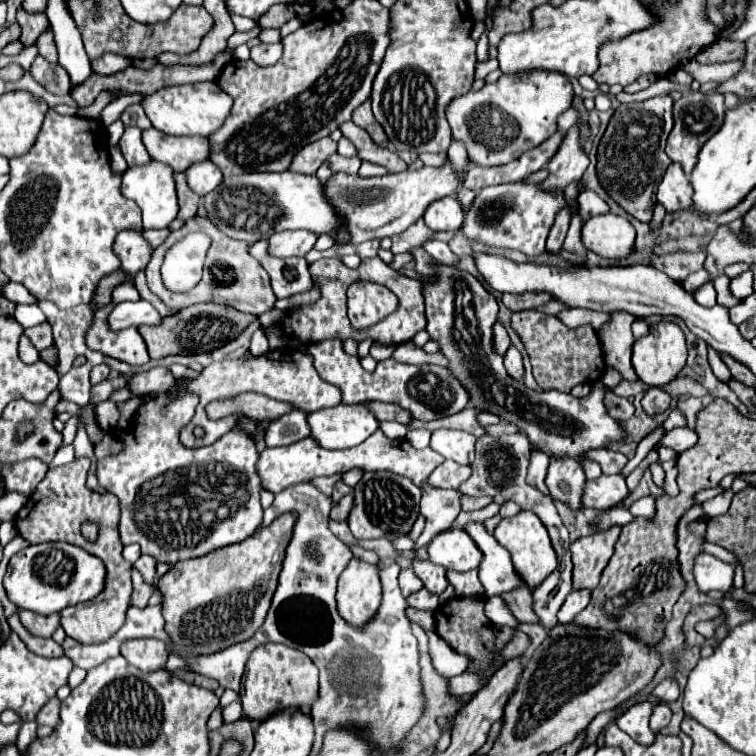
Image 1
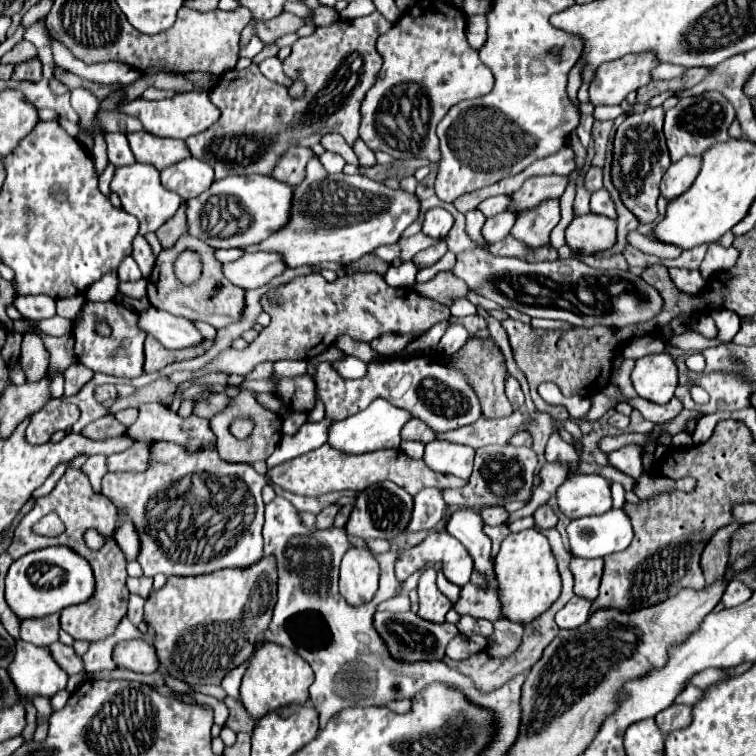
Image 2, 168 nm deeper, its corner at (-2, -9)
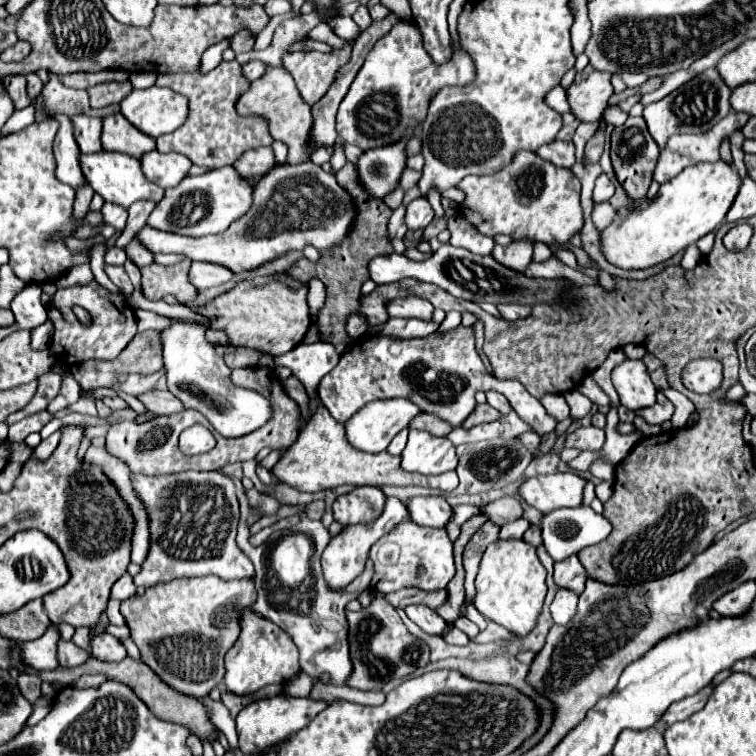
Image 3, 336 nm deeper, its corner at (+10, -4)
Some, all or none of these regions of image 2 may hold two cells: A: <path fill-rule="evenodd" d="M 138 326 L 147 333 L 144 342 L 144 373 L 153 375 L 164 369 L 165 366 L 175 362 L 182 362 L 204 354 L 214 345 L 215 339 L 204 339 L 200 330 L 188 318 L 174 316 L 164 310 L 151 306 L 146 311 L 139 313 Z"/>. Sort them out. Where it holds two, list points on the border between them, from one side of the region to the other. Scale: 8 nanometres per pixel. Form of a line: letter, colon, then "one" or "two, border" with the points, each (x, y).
A: two, border (147, 335), (150, 334), (162, 345), (176, 350), (196, 345), (205, 339)

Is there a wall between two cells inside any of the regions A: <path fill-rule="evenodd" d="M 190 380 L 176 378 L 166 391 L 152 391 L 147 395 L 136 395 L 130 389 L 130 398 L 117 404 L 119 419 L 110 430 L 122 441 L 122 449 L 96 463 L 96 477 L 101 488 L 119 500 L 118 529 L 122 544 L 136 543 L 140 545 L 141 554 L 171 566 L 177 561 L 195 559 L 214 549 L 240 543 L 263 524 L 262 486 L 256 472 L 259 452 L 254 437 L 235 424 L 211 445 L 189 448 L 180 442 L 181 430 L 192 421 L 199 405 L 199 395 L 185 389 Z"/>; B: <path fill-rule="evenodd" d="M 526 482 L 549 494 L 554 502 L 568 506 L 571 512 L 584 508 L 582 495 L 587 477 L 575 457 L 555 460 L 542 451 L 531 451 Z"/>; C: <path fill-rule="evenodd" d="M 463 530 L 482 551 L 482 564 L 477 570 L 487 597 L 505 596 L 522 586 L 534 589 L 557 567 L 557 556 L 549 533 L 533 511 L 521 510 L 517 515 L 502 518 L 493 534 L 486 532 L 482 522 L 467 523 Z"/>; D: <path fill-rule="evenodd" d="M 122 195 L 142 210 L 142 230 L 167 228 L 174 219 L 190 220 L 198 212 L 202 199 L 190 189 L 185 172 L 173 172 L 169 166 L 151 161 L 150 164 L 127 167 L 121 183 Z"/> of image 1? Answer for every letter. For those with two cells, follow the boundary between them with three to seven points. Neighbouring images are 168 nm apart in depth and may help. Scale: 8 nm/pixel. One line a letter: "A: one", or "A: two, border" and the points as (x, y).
A: one
B: two, border (551, 458), (544, 477), (549, 493)
C: two, border (493, 534), (495, 539), (510, 555), (513, 568), (526, 585)
D: two, border (173, 172), (172, 176), (179, 207), (177, 218)

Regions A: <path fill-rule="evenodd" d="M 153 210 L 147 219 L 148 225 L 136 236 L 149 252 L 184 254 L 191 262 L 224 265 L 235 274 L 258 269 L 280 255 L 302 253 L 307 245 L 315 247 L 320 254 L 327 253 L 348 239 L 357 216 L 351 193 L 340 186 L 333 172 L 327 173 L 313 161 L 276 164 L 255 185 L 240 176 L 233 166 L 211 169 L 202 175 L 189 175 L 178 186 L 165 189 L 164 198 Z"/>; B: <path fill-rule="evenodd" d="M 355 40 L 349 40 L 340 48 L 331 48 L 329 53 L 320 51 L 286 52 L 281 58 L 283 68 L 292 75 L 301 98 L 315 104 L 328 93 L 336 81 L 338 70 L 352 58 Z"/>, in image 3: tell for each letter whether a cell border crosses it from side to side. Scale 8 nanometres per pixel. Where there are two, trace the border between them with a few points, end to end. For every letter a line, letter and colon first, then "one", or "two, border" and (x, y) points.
A: two, border (254, 185), (251, 206), (248, 210), (226, 229), (217, 234), (195, 237), (147, 226)
B: one

